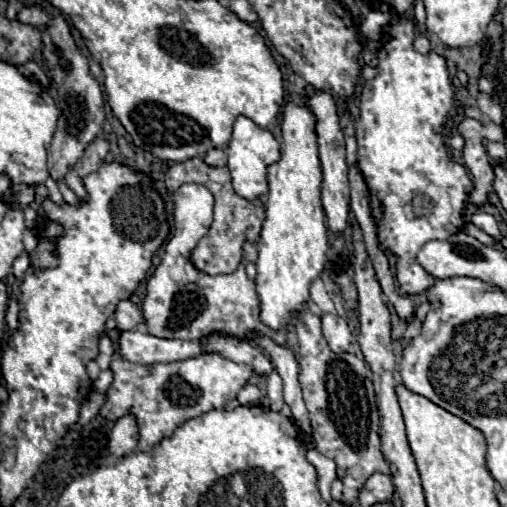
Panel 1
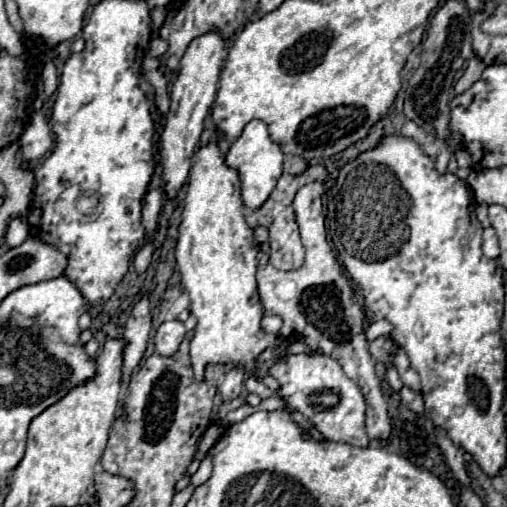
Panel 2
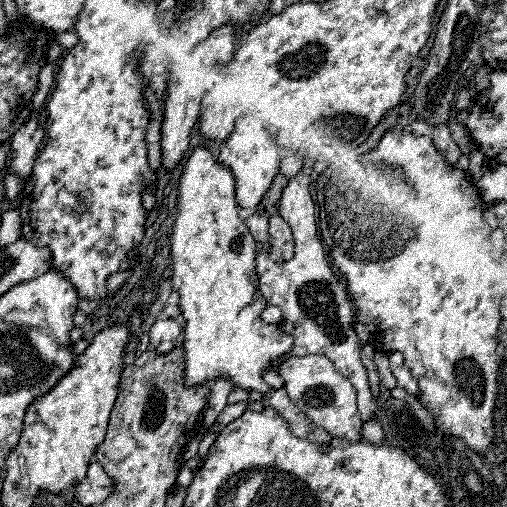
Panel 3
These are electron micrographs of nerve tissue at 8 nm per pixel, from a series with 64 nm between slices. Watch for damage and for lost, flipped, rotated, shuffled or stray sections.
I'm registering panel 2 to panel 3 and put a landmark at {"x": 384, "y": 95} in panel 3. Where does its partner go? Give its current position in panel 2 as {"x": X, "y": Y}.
{"x": 378, "y": 90}

